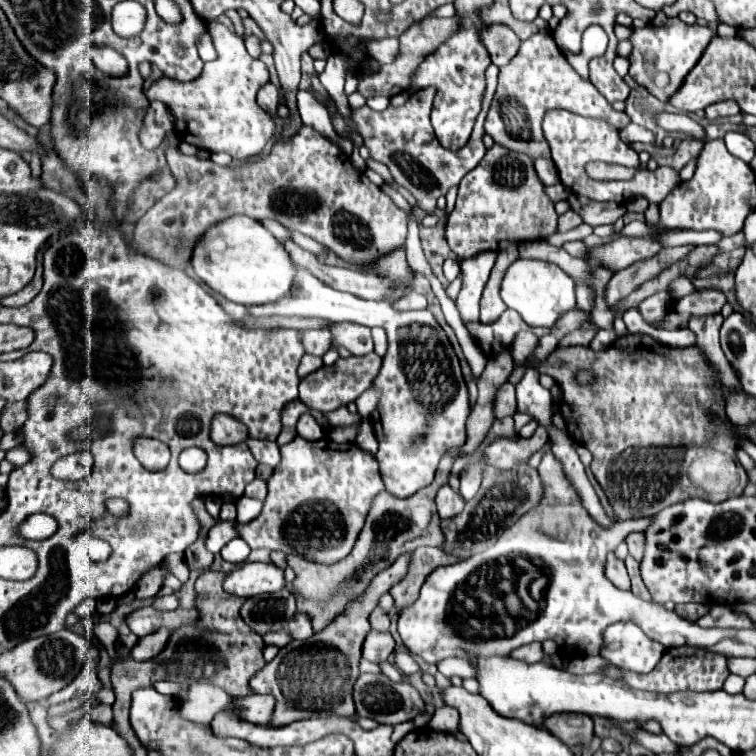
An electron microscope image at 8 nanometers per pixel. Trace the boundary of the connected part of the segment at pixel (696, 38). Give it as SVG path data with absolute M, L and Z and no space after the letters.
M658 12L646 26L632 28L632 52L628 56L628 74L658 100L668 102L668 98L682 86L686 72L694 68L706 46L712 42L712 36L716 36L716 32L708 26L684 24L680 18L668 18L666 14Z

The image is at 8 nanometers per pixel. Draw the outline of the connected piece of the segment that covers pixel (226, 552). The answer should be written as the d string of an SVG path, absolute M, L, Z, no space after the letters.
M238 538L230 540L230 542L222 548L222 552L220 552L220 556L222 556L226 562L232 562L232 564L244 562L244 560L248 558L248 554L250 554L248 544L244 544L244 540L238 540Z

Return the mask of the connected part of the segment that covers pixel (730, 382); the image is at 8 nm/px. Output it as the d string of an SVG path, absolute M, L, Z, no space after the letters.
M714 314L714 316L706 316L706 318L696 318L692 316L688 322L688 328L696 334L698 342L696 346L702 348L702 352L706 354L708 362L714 364L714 368L720 374L722 386L726 388L740 388L740 382L734 376L734 370L730 366L730 362L726 360L722 348L720 348L720 340L718 340L718 330L722 326L722 314Z

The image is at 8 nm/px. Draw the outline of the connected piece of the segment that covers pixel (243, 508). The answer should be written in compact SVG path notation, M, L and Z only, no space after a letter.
M243 496L238 499L236 508L238 508L238 518L236 518L236 520L238 520L239 523L248 523L252 518L256 518L256 516L262 512L262 502Z

